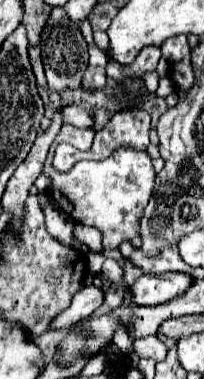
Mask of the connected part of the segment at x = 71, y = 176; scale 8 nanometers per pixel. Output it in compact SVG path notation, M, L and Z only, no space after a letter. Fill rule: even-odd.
M64 124L58 132L52 150L46 158L44 172L52 178L52 184L48 188L54 202L70 214L76 222L94 226L102 232L102 244L104 248L118 248L122 240L130 240L134 246L140 248L140 232L138 232L138 218L142 216L152 192L154 192L154 178L156 172L152 168L152 160L146 152L120 148L112 152L106 160L94 162L94 160L80 160L72 166L68 172L58 172L52 164L54 150L60 142L68 142L79 150L89 150L94 139L95 132L92 128L80 129L70 124Z

